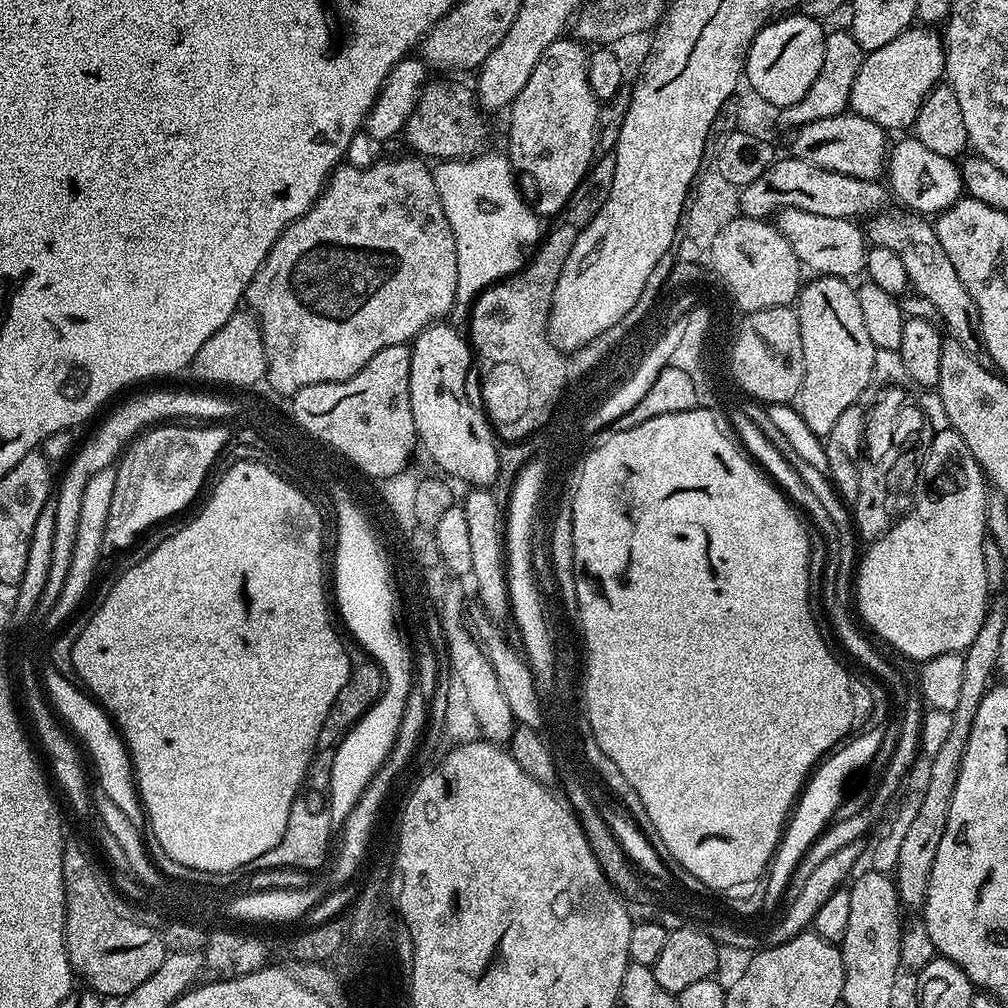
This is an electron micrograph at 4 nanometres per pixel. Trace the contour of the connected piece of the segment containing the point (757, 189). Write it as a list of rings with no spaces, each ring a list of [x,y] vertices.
[[[777,158],[754,182],[750,182],[745,188],[739,189],[740,210],[743,215],[753,216],[756,220],[775,217],[777,212],[783,208],[793,208],[794,210],[806,210],[810,214],[823,214],[825,218],[842,218],[843,220],[859,221],[863,218],[871,217],[873,214],[880,214],[884,208],[884,203],[890,200],[890,192],[883,183],[874,180],[863,180],[862,178],[850,178],[846,174],[838,174],[834,170],[822,170],[805,160],[795,158]]]

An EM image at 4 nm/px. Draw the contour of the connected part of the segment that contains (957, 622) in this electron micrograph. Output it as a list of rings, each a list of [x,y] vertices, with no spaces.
[[[948,427],[933,435],[932,443],[923,457],[922,468],[952,466],[970,468],[970,474],[976,476],[976,480],[972,480],[974,484],[970,484],[970,494],[952,494],[941,501],[929,502],[923,506],[913,503],[913,512],[909,516],[901,515],[886,535],[871,541],[865,547],[868,548],[865,552],[863,549],[854,572],[854,604],[857,609],[860,607],[859,619],[864,619],[890,647],[897,648],[902,655],[909,656],[915,662],[938,658],[938,654],[965,652],[978,635],[990,603],[990,577],[986,574],[984,561],[990,492],[980,463],[976,461],[974,454],[970,454],[970,446],[966,446],[960,432]]]

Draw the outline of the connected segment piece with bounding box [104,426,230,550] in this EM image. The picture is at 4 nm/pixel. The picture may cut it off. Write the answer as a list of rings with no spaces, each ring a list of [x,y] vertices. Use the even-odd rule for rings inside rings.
[[[172,426],[153,427],[139,438],[133,439],[115,465],[114,499],[110,501],[110,518],[106,518],[106,534],[104,535],[105,545],[109,549],[127,550],[136,543],[140,533],[154,524],[159,524],[161,520],[175,517],[183,512],[187,503],[202,492],[204,475],[213,471],[213,465],[230,435],[227,427],[218,428],[222,426],[168,427]]]

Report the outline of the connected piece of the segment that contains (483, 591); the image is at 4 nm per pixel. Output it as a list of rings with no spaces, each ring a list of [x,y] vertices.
[[[476,486],[462,501],[466,514],[468,533],[470,534],[470,547],[472,556],[471,579],[476,580],[476,592],[484,603],[483,611],[493,621],[508,620],[510,616],[510,597],[508,594],[508,577],[506,571],[506,532],[501,530],[499,523],[506,520],[506,514],[499,511],[495,502],[495,491],[484,486]]]

